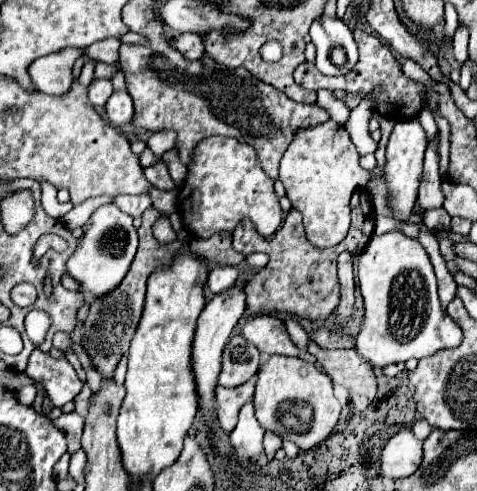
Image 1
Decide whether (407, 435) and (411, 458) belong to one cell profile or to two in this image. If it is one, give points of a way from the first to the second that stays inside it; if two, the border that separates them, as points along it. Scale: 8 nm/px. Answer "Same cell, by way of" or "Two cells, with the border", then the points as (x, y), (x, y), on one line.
Same cell, by way of (407, 447)

